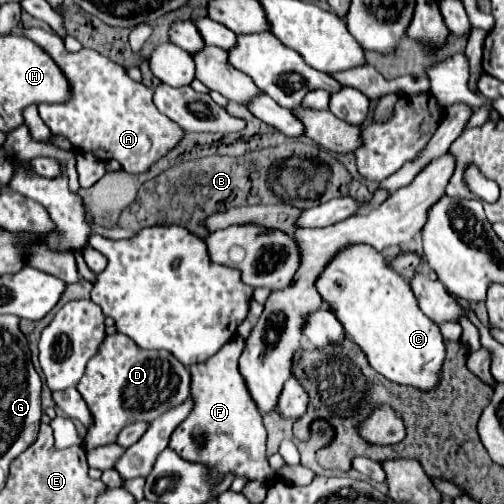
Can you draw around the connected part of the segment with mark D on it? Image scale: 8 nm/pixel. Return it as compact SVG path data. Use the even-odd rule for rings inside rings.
M113 334L101 344L101 352L89 360L81 384L77 384L83 400L95 416L89 428L83 448L93 450L117 442L119 432L131 422L153 422L171 406L181 404L191 396L191 374L189 370L165 350L139 348L129 336Z

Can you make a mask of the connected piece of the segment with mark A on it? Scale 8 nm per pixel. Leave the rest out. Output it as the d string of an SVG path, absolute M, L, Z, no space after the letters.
M29 28L23 30L23 34L45 48L73 82L73 100L69 100L69 104L41 104L39 116L55 136L67 138L77 152L89 152L101 162L113 158L125 172L143 174L179 146L185 130L157 110L153 104L153 88L131 80L121 64L115 64L91 48L67 52L59 36L41 28Z

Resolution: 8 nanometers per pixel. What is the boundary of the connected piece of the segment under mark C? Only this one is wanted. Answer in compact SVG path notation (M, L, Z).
M357 244L339 252L333 264L325 268L325 274L319 276L317 290L333 306L347 338L365 352L369 364L379 374L395 384L413 386L421 392L429 392L439 384L445 360L441 330L421 312L409 282L401 280L375 248Z

